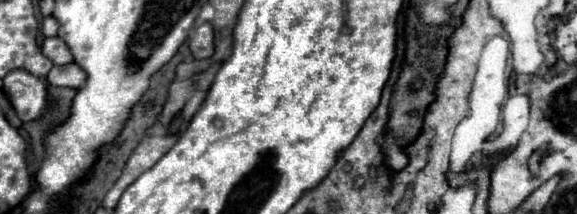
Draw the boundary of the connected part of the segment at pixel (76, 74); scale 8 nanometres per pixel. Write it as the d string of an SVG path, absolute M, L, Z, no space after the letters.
M72 62L72 64L66 64L66 66L54 66L48 74L48 84L82 88L86 78L88 78L86 72L76 62Z

